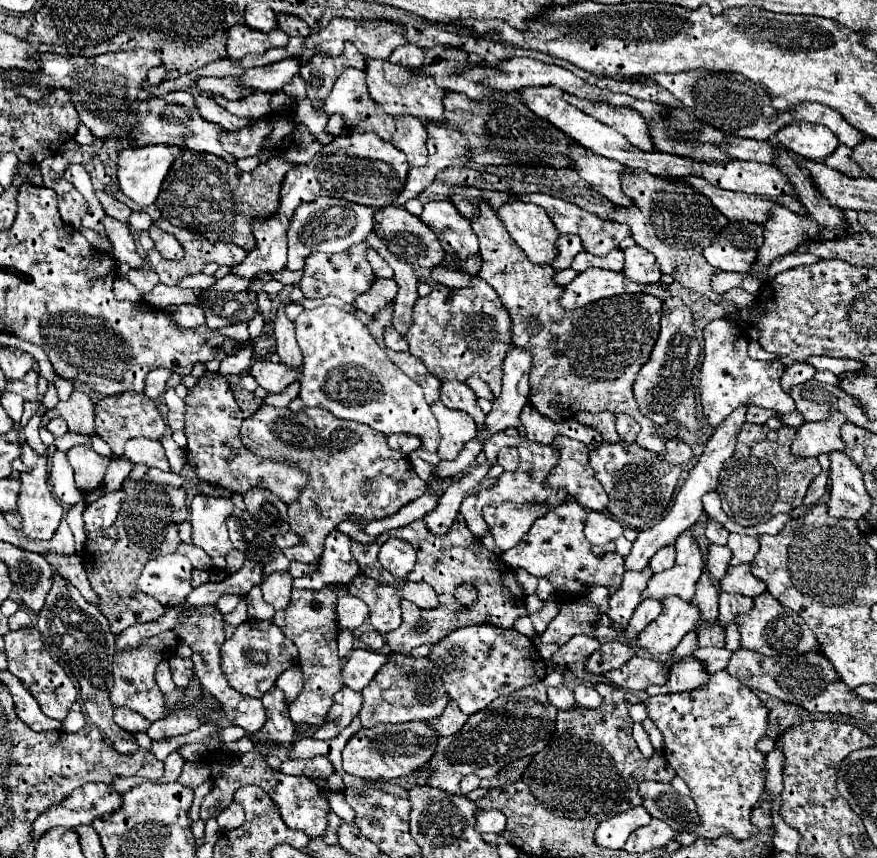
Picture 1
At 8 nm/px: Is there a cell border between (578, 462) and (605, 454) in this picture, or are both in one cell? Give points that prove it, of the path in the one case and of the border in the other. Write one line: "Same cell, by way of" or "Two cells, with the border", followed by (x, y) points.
Two cells, with the border (590, 447), (590, 465), (609, 497), (606, 510)

